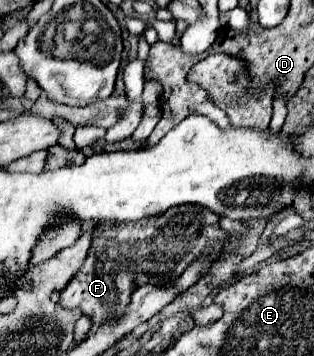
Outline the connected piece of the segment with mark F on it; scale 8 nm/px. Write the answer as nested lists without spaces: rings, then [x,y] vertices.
[[[183,204],[175,206],[159,216],[149,218],[149,230],[145,238],[135,240],[133,244],[119,246],[117,232],[119,224],[113,222],[99,222],[103,224],[103,232],[99,232],[91,244],[89,256],[83,268],[75,274],[65,290],[59,294],[59,306],[65,308],[79,308],[83,314],[93,318],[93,326],[107,318],[119,318],[129,304],[131,292],[141,284],[169,284],[173,282],[205,248],[211,240],[227,240],[229,234],[219,228],[219,216],[199,204]]]

